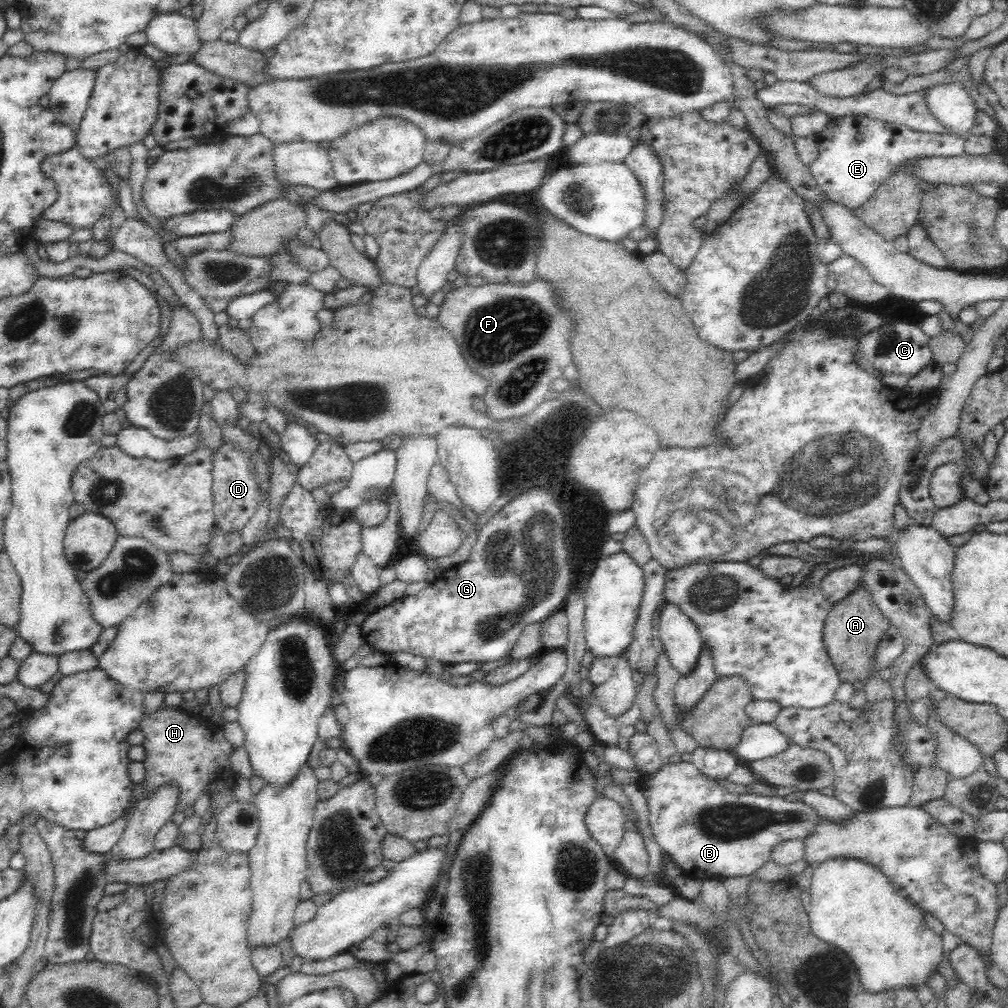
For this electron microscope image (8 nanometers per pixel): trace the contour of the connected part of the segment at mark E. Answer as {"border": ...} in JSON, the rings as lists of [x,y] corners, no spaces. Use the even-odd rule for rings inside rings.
{"border":[[[862,115],[832,117],[818,137],[818,156],[809,164],[811,175],[824,195],[852,210],[864,207],[892,169],[914,157],[952,157],[965,153],[965,141],[952,134],[918,132],[902,123]]]}

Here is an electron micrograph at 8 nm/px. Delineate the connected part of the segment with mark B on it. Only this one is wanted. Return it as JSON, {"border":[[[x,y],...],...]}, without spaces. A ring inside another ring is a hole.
{"border":[[[692,761],[664,765],[653,773],[642,774],[641,779],[638,779],[636,784],[641,789],[641,792],[643,792],[644,800],[648,806],[648,827],[650,827],[650,832],[654,842],[659,844],[660,850],[663,853],[667,853],[667,857],[670,858],[670,861],[676,863],[676,866],[680,868],[681,874],[686,879],[722,878],[724,880],[730,877],[752,874],[753,872],[756,872],[758,868],[762,868],[762,866],[770,860],[770,854],[772,854],[774,846],[779,842],[793,838],[808,838],[808,836],[812,836],[812,834],[816,832],[823,822],[821,815],[818,814],[813,806],[804,803],[804,801],[788,801],[786,800],[786,797],[778,795],[766,796],[754,792],[739,795],[732,794],[728,788],[720,783],[719,778],[714,778],[700,772],[700,769]]]}

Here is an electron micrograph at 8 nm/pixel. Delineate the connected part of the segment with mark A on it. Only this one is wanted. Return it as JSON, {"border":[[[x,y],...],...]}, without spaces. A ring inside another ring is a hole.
{"border":[[[863,583],[842,602],[832,605],[824,626],[823,643],[827,657],[836,669],[840,684],[866,683],[878,675],[878,665],[874,665],[874,654],[876,646],[880,644],[890,625],[889,620],[874,604],[872,595]]]}

